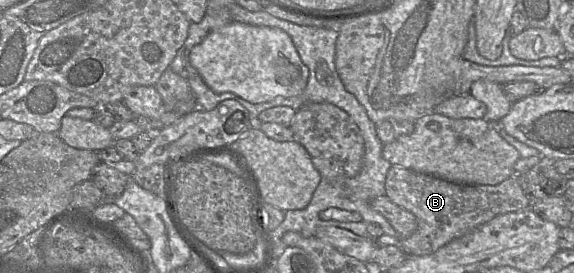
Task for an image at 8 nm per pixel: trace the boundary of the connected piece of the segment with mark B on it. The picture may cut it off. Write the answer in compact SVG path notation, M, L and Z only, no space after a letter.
M392 165L386 176L385 190L385 195L393 203L417 218L417 230L410 237L400 239L400 247L408 256L430 255L498 215L530 208L530 201L517 176L498 185L460 185Z

